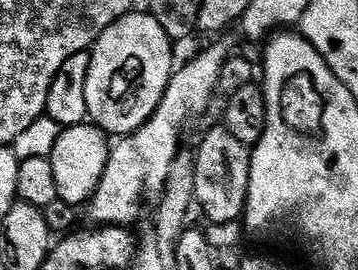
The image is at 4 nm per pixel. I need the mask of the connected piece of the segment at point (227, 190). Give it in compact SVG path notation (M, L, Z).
M224 128L210 130L194 158L194 200L206 213L206 222L224 225L243 217L250 179L250 150Z

